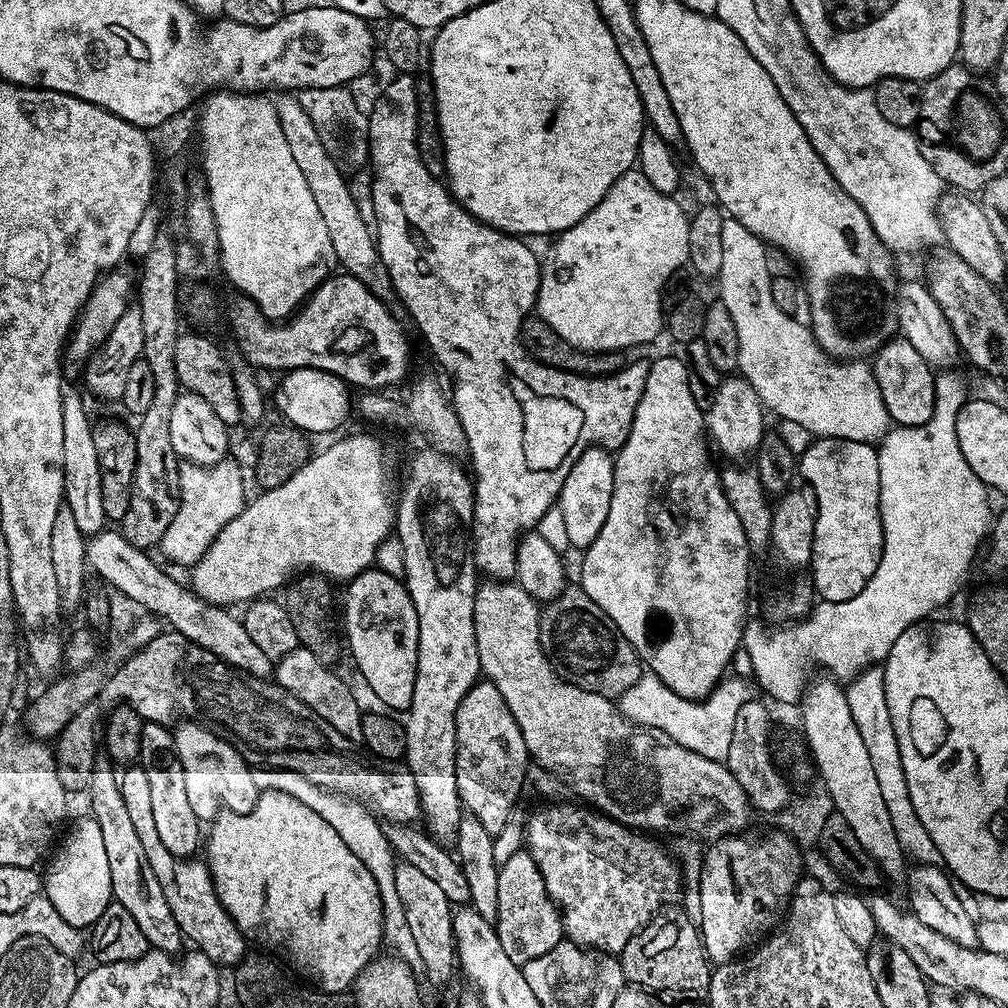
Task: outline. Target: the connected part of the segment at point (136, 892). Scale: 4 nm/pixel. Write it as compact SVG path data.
M97 759L96 767L89 776L86 792L90 794L89 813L101 827L102 842L105 843L106 858L109 859L113 901L126 907L126 910L133 915L134 922L138 923L153 951L179 955L184 948L181 928L175 921L174 914L170 912L162 884L153 873L145 847L135 833L130 814L127 813L126 802L121 798L119 777L105 759Z

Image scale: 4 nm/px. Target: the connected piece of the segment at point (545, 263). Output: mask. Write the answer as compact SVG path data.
M634 166L610 186L606 198L602 198L582 222L570 226L551 241L552 249L542 260L535 311L558 338L566 338L570 346L583 352L624 352L650 343L662 332L666 311L661 297L670 277L689 263L690 216L676 199L675 195L667 196L662 190L654 190L646 174Z

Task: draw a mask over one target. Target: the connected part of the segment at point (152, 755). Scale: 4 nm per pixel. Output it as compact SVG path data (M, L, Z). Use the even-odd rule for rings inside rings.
M145 723L138 764L146 774L146 782L150 782L150 810L154 810L154 827L158 830L158 838L162 838L162 846L166 846L166 850L170 850L170 854L180 857L195 857L197 855L196 847L199 844L201 847L202 844L202 822L196 817L194 809L190 807L190 802L186 798L186 778L182 775L182 762L178 762L176 737L165 725Z

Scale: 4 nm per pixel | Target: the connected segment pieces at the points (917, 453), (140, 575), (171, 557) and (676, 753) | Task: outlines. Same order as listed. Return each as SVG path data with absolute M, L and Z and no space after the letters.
M944 370L937 375L936 409L930 418L930 422L913 428L892 426L878 444L880 453L880 517L882 518L882 530L884 531L884 549L882 550L882 558L878 562L878 570L874 570L874 574L870 578L870 582L862 590L862 594L858 594L841 604L817 603L806 618L801 619L799 622L789 623L787 626L776 626L780 628L768 629L766 625L759 624L758 621L752 619L745 623L742 646L746 650L746 654L750 654L752 676L754 680L760 683L761 690L766 695L773 696L778 703L796 705L801 703L805 687L810 680L808 667L811 666L812 660L817 660L824 667L823 671L825 673L831 674L840 682L850 682L859 672L865 672L868 668L887 660L890 654L890 646L894 646L894 642L898 642L898 634L902 634L902 630L929 619L935 613L932 612L935 608L942 607L955 596L956 592L961 588L982 542L987 541L994 522L994 510L992 512L988 500L990 492L978 478L978 474L974 474L974 470L970 470L966 458L962 458L962 450L960 449L960 411L962 411L966 403L964 380L958 373L948 371L952 370Z
M105 528L87 539L89 569L113 591L124 594L130 601L162 619L173 631L189 638L203 649L210 650L218 659L240 672L260 679L269 679L274 672L274 661L247 633L243 621L223 605L208 604L187 585L182 586L162 567L158 566L145 549L134 546L119 529Z
M225 458L217 464L190 464L187 462L180 465L180 509L178 514L174 514L174 522L166 529L166 534L162 534L158 545L158 552L161 552L172 564L185 564L191 566L199 562L202 554L216 538L220 531L224 529L243 510L246 503L244 496L244 476L240 473L238 465L232 458Z
M517 582L484 583L481 583L479 587L477 587L476 601L474 602L474 634L478 642L480 670L486 677L487 683L498 686L498 692L502 694L502 698L506 698L506 706L510 706L510 714L514 714L514 722L518 722L518 730L522 730L522 738L526 742L526 750L528 751L529 757L534 758L535 763L537 760L537 762L540 763L539 767L541 769L551 770L561 777L563 777L562 775L568 776L569 782L572 783L573 790L576 791L578 795L585 796L585 798L580 798L587 801L593 809L599 810L603 815L610 817L611 820L616 820L626 828L633 830L664 828L667 826L669 820L676 828L684 827L688 832L697 832L700 836L708 836L707 838L719 838L729 834L740 834L745 831L744 827L747 826L748 819L751 818L752 814L754 815L754 807L725 762L704 758L702 755L696 754L693 750L688 750L686 747L680 746L674 738L670 738L670 734L666 734L662 730L627 720L620 712L619 707L617 707L609 697L603 696L602 694L594 694L590 690L580 688L577 684L573 684L571 679L565 678L557 671L549 656L544 653L544 647L540 641L540 614L542 608L538 601L528 594L522 585Z

